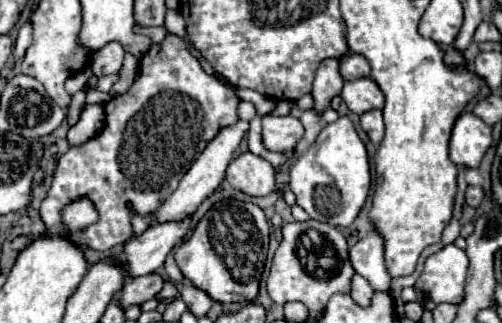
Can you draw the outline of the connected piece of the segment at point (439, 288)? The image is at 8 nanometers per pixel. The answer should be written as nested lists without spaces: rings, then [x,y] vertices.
[[[447,245],[425,261],[423,273],[419,275],[415,287],[421,289],[433,303],[459,305],[465,297],[467,267],[467,253],[455,245]]]

